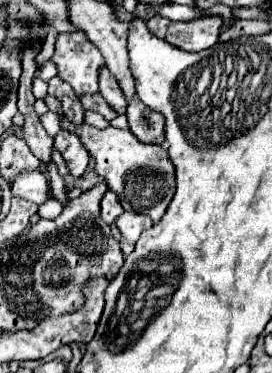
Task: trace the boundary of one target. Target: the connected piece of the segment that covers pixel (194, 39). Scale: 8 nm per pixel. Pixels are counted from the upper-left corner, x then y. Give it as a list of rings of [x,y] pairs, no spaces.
[[[164,17],[148,19],[148,29],[152,35],[172,43],[182,51],[204,51],[218,41],[222,17],[204,17],[192,21],[170,21]]]

